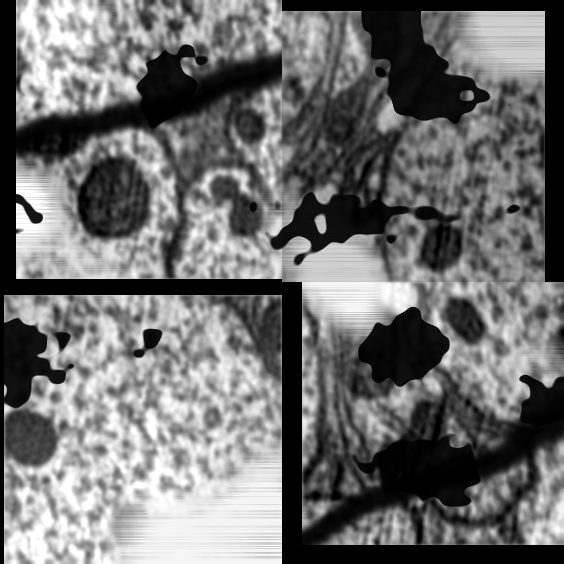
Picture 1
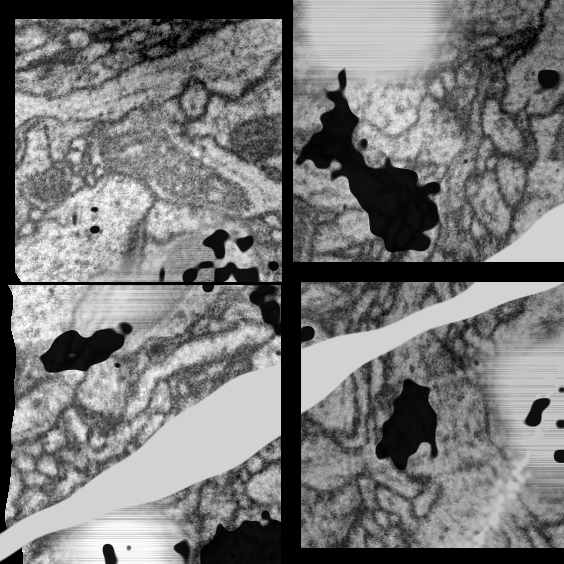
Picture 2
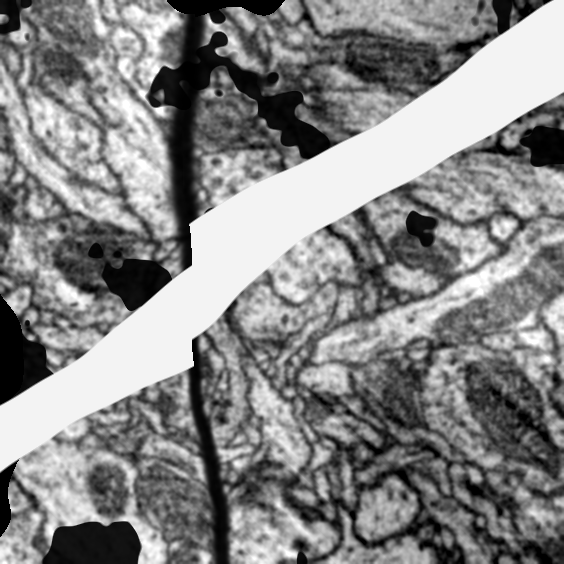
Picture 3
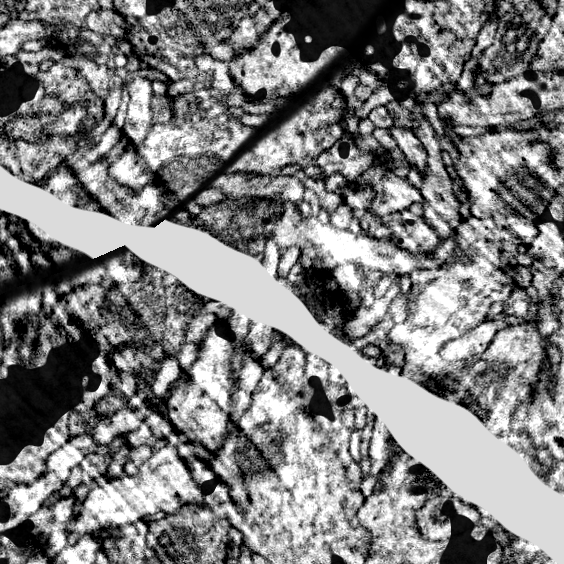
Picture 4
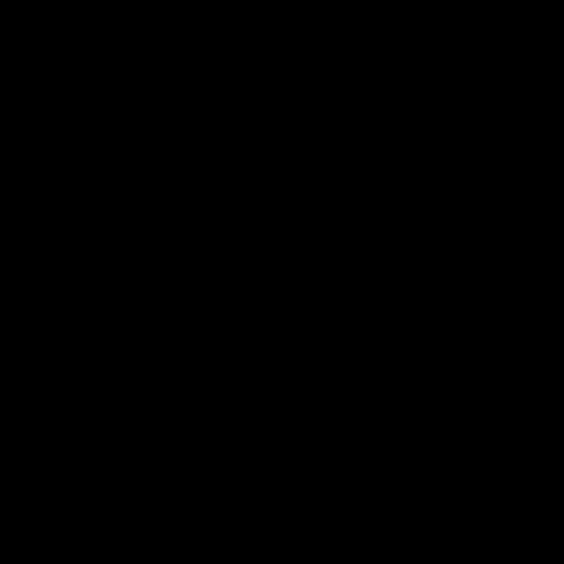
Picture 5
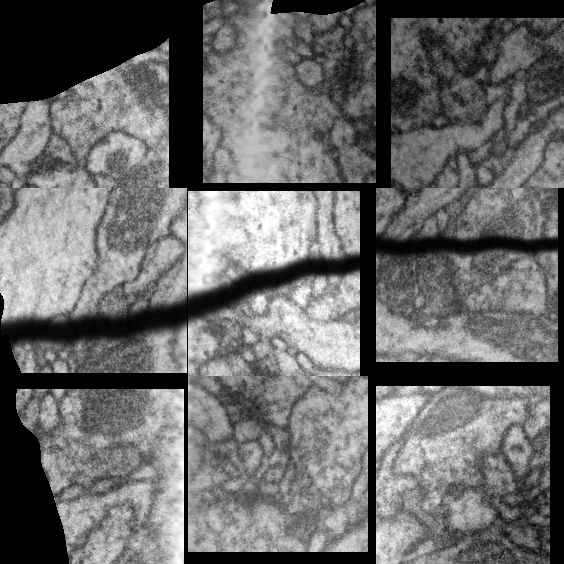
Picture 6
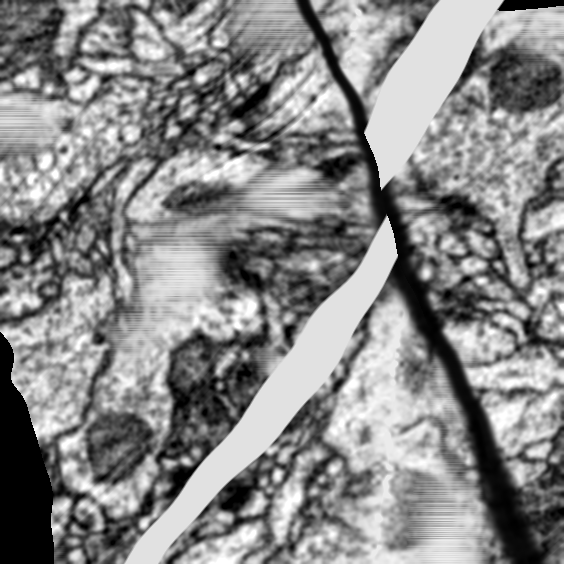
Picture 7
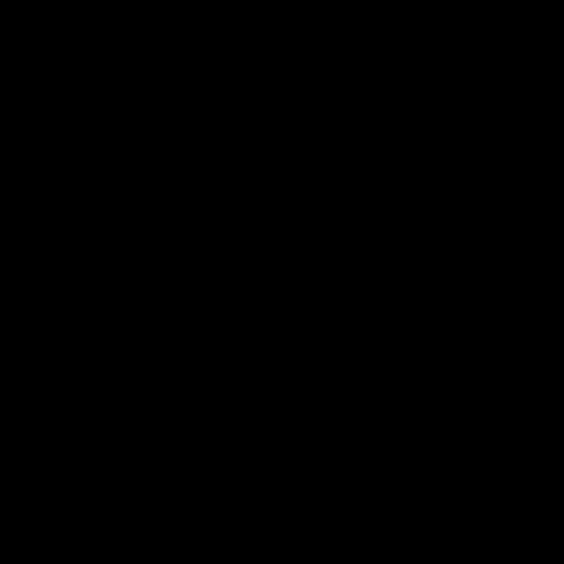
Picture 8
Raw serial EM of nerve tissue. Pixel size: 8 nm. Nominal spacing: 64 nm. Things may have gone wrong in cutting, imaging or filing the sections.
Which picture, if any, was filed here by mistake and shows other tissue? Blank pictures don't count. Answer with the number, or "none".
1

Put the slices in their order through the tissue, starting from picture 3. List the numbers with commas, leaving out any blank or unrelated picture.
3, 2, 6, 4, 7

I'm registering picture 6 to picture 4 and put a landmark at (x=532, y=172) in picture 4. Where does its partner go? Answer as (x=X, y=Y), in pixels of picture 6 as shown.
(x=107, y=428)

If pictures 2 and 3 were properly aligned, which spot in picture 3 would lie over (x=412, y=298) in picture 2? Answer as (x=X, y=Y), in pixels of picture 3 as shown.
(x=288, y=436)

